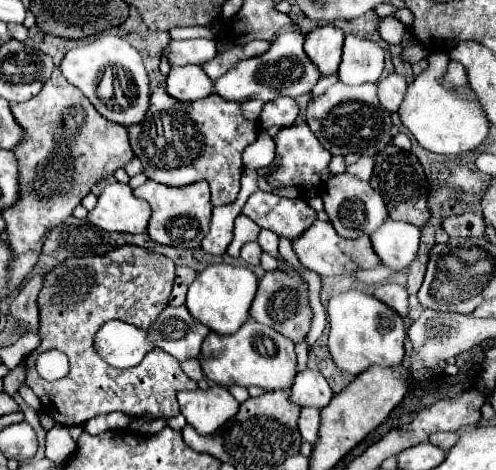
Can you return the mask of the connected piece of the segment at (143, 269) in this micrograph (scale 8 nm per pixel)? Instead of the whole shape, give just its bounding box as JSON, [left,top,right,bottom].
[26,246,198,426]

